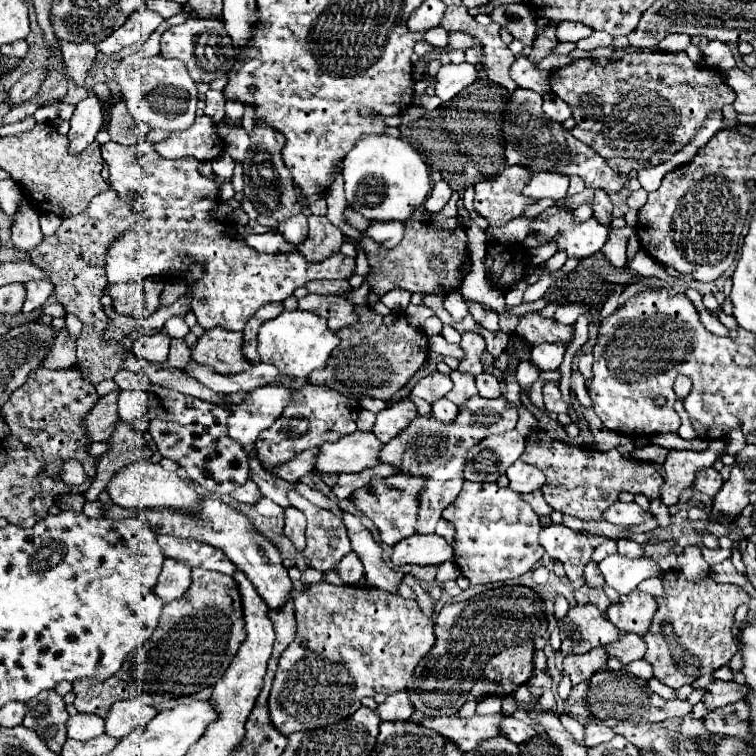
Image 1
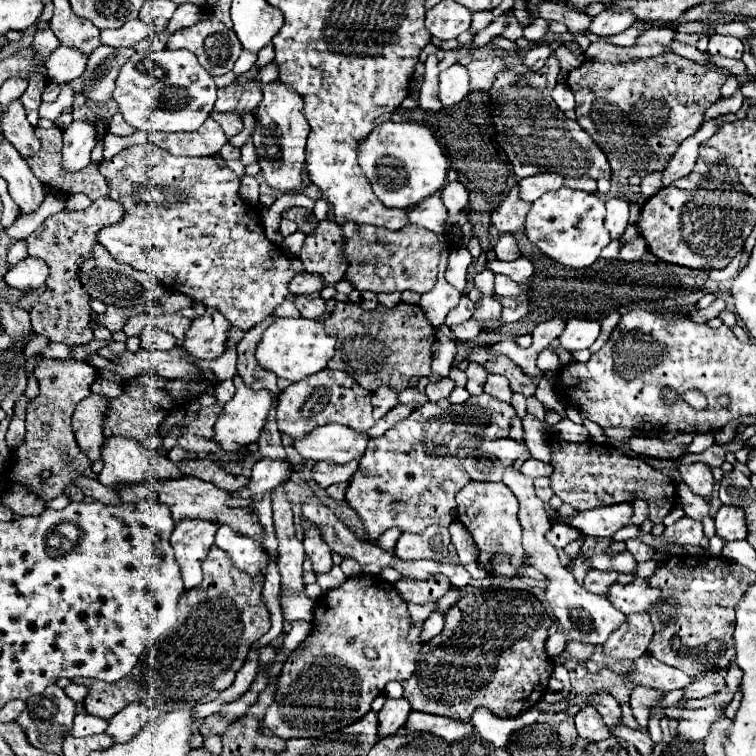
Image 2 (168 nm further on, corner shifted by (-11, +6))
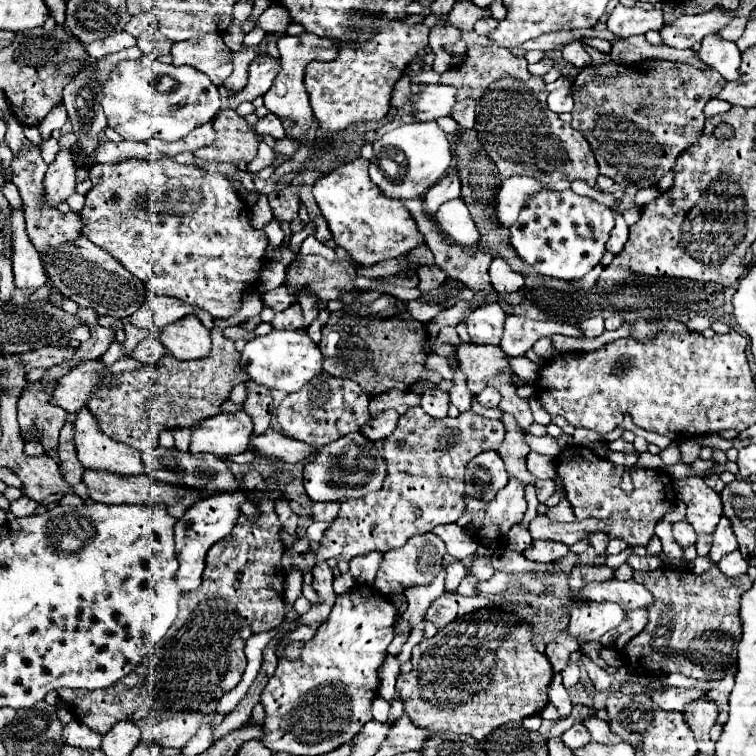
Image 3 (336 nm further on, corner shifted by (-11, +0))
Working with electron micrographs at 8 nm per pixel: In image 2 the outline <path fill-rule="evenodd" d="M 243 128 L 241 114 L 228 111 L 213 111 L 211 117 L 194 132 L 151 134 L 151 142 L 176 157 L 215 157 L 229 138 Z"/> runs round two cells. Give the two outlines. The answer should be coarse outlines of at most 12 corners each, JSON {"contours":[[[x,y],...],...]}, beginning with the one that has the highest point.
{"contours":[[[213,111],[211,118],[222,127],[226,139],[243,128],[236,112]],[[209,117],[194,132],[151,134],[176,157],[215,157],[226,139]]]}

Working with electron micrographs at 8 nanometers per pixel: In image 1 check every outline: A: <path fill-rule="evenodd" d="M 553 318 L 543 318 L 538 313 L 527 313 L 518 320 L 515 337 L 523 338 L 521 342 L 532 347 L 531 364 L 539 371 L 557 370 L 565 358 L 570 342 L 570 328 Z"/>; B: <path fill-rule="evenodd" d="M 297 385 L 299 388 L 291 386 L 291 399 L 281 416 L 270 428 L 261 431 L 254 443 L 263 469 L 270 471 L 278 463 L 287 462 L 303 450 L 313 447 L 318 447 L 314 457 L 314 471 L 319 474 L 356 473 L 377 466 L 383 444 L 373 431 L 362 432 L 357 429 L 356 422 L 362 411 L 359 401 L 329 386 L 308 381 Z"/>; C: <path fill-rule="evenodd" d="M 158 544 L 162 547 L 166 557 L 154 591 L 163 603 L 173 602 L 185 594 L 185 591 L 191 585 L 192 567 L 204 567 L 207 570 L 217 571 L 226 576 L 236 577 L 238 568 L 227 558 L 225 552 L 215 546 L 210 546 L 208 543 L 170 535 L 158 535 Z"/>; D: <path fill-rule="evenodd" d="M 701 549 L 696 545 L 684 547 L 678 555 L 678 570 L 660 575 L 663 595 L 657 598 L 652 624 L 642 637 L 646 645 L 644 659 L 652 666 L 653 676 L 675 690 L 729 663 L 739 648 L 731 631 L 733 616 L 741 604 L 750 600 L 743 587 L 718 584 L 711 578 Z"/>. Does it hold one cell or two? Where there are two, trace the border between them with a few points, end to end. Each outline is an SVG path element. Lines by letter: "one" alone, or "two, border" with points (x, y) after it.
A: two, border (567, 343), (544, 341), (531, 346)
B: two, border (357, 430), (342, 435), (335, 441), (321, 442), (317, 446)
C: two, border (166, 557), (185, 562), (191, 567)
D: two, border (677, 570), (692, 580), (709, 575)

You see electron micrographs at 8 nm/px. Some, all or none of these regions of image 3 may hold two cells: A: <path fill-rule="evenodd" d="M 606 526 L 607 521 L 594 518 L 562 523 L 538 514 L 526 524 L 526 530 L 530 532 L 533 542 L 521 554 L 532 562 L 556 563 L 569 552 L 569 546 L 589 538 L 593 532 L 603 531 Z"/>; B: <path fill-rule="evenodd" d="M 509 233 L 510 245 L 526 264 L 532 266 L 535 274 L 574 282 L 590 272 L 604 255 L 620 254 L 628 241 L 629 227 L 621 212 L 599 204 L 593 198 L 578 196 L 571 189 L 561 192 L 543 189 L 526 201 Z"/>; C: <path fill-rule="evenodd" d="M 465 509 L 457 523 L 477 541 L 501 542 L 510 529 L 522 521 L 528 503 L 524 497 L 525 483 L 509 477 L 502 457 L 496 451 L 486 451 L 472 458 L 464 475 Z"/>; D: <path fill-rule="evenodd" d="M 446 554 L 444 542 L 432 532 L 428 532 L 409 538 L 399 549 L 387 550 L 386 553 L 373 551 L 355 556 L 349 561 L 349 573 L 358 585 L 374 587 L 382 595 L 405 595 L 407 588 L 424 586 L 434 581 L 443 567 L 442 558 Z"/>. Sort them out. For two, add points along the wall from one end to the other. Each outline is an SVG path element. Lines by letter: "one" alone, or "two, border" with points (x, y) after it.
A: two, border (533, 540), (548, 539), (562, 542), (568, 546)
B: two, border (615, 211), (613, 213), (614, 225), (604, 244), (607, 253)
C: two, border (509, 477), (507, 484), (488, 501), (485, 502), (478, 497), (465, 495)
D: two, border (383, 553), (372, 582), (373, 586)

